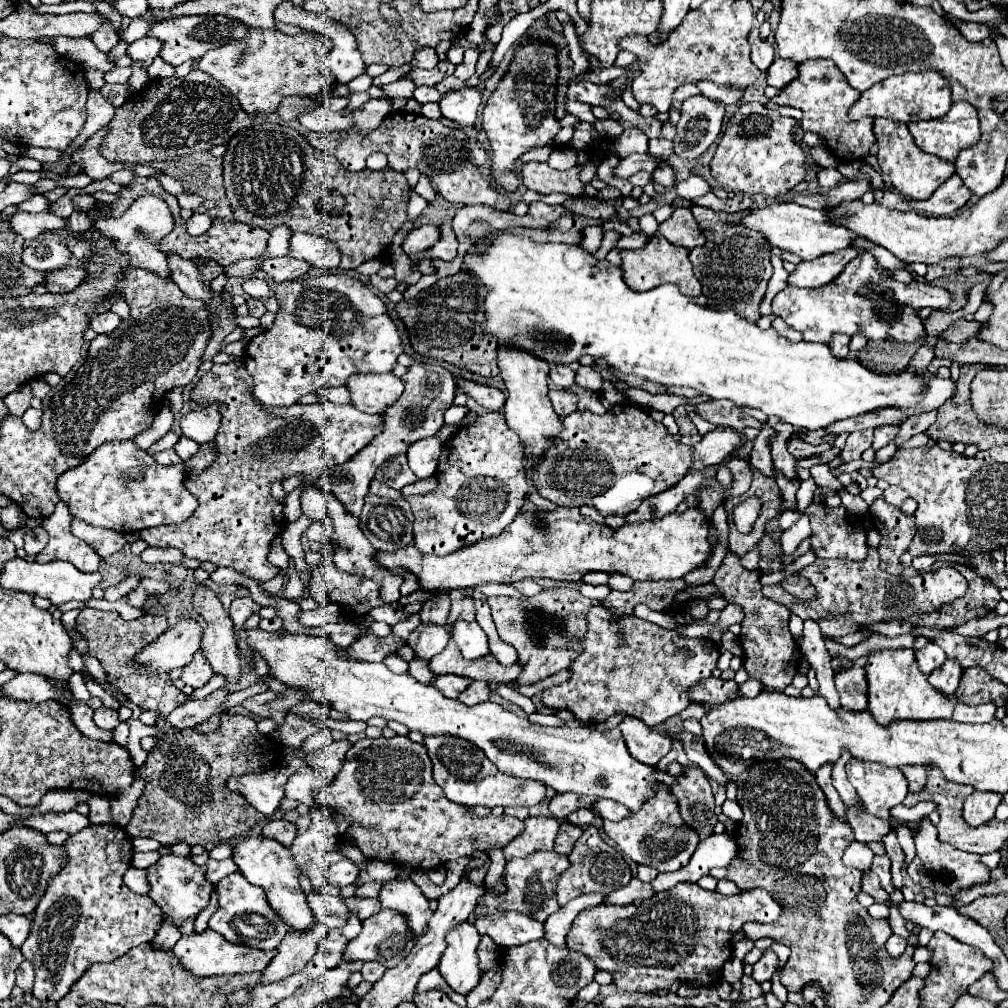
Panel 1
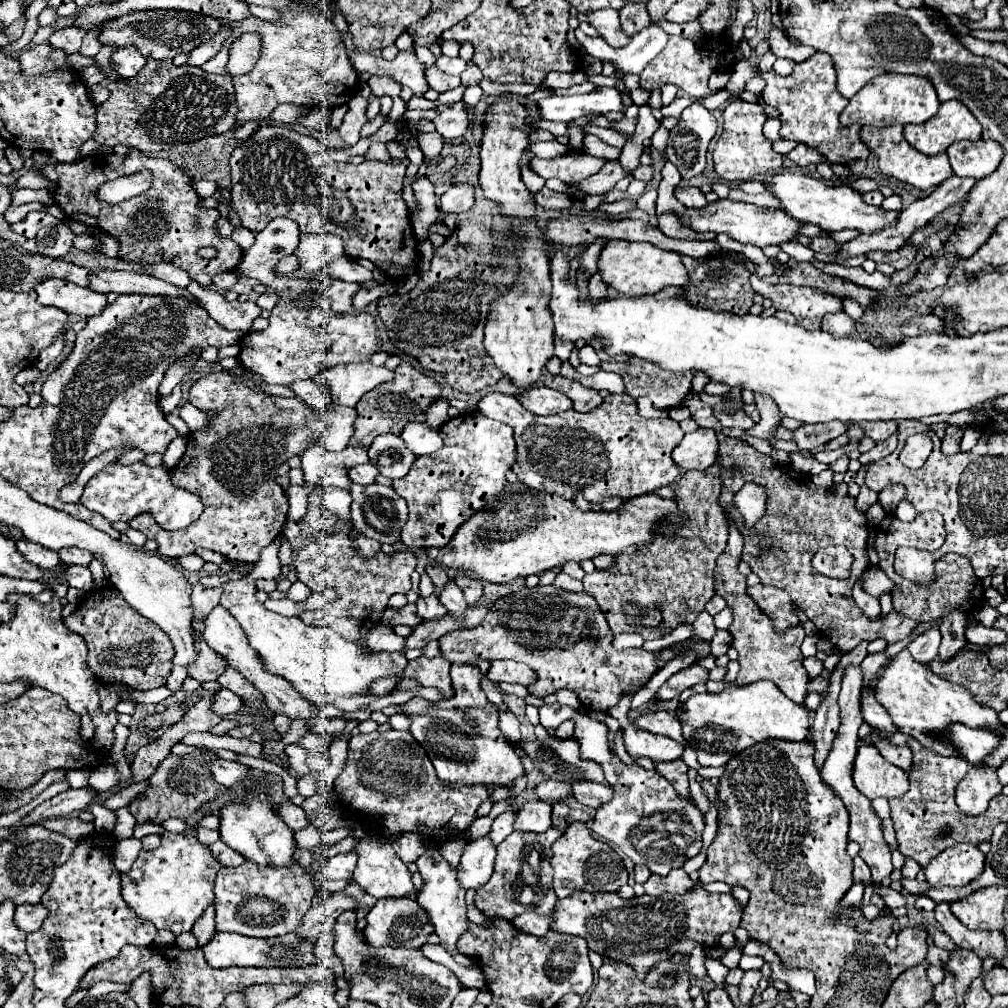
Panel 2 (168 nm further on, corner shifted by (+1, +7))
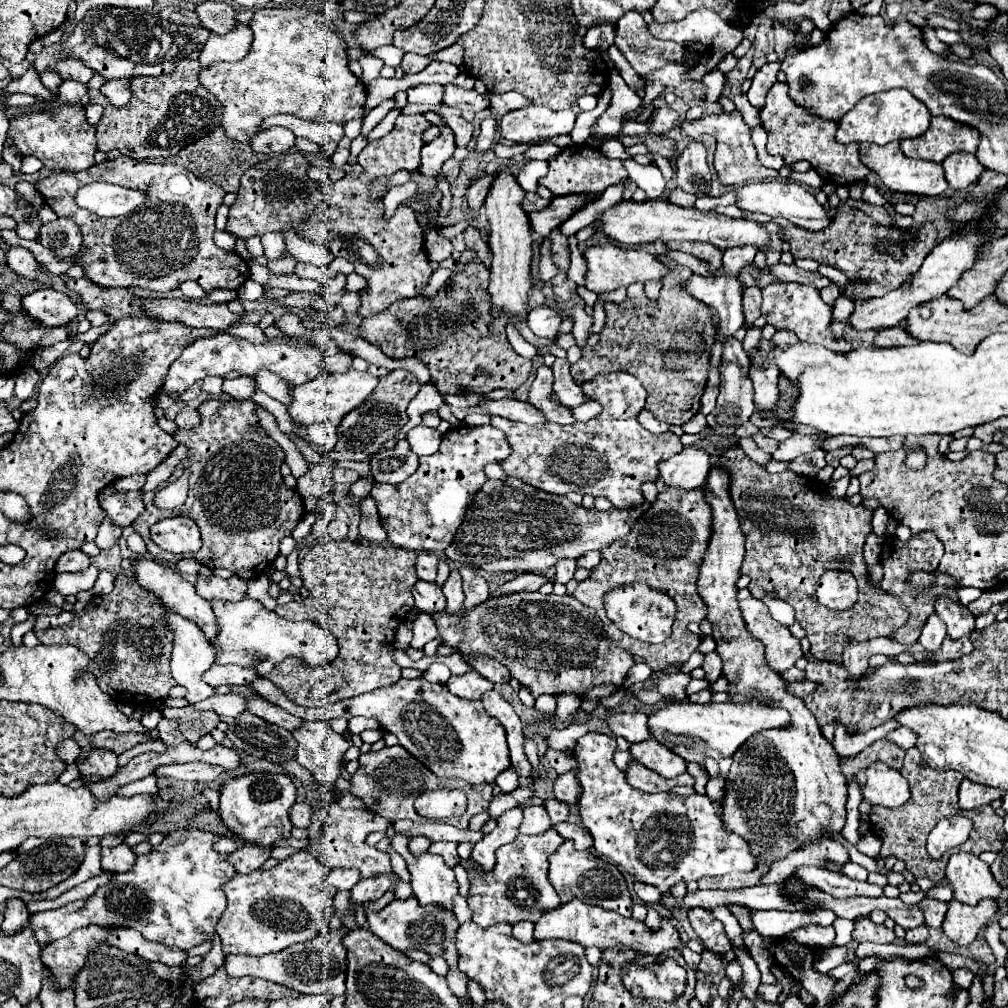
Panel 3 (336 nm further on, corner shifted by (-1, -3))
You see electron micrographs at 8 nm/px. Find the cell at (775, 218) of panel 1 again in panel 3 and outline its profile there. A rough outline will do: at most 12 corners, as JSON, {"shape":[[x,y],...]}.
{"shape":[[621,200],[597,228],[623,244],[697,240],[767,248],[765,224]]}

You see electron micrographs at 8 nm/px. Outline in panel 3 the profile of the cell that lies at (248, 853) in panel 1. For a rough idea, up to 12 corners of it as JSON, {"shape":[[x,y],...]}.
{"shape":[[255,772],[223,782],[219,816],[243,846],[291,836],[295,786]]}

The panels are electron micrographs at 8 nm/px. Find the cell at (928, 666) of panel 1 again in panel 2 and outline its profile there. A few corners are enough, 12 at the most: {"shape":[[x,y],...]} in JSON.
{"shape":[[931,626],[907,650],[927,664],[939,654],[941,632]]}

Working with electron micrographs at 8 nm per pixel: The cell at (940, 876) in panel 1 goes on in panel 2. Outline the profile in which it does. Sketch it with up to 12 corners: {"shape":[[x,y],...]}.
{"shape":[[971,844],[947,848],[925,868],[931,886],[967,886],[985,866]]}

